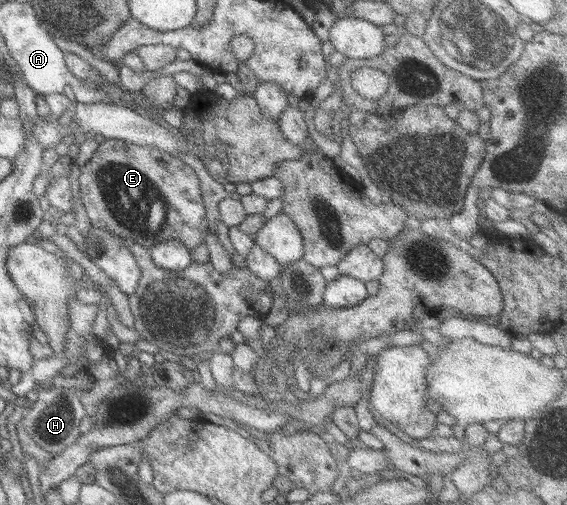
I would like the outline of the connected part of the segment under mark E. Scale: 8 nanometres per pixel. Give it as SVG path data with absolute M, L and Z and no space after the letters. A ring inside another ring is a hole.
M115 139L98 143L91 157L81 166L78 176L78 197L92 227L102 227L109 233L131 240L144 248L164 241L179 241L187 249L197 247L207 233L205 208L200 196L196 173L179 157L158 150L156 147L133 145Z

